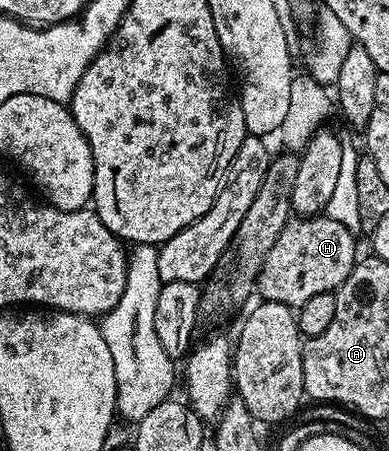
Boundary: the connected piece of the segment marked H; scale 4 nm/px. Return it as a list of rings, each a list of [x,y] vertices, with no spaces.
[[[293,216],[279,234],[279,238],[267,253],[263,261],[261,274],[257,278],[256,289],[266,302],[278,302],[294,308],[307,304],[311,296],[319,296],[319,292],[336,292],[353,274],[353,268],[359,261],[357,242],[354,231],[343,228],[339,220],[331,220],[324,216]]]

